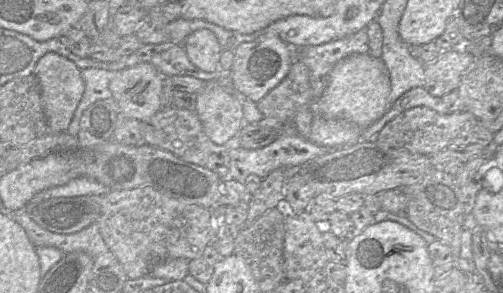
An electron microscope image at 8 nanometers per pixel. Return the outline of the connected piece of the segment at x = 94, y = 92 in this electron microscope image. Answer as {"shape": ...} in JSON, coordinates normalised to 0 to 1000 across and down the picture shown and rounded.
{"shape":[[[173,232],[161,239],[161,263],[169,304],[133,440],[135,457],[153,464],[161,396],[179,358],[195,341],[223,348],[225,331],[217,304],[217,283],[231,259],[231,249],[233,242],[199,232]]]}

